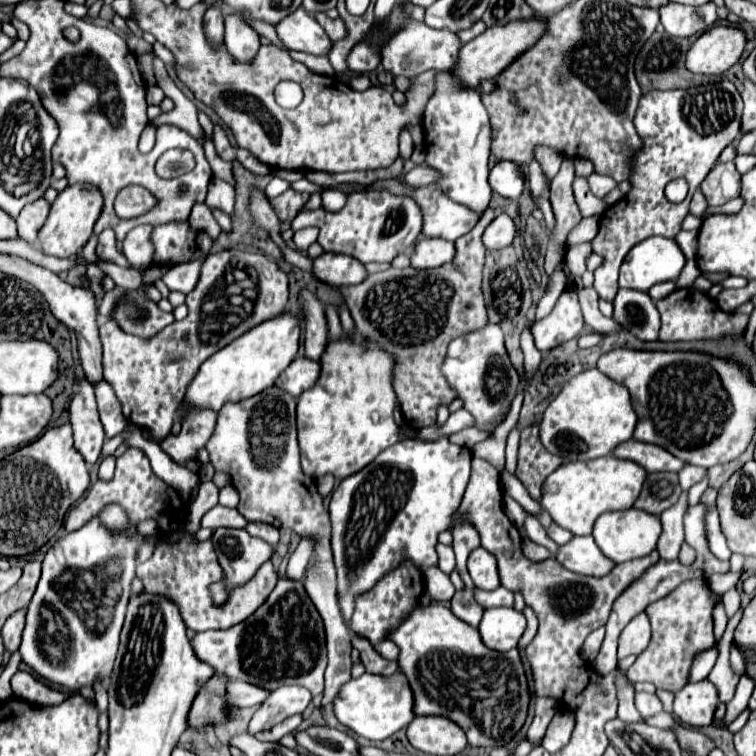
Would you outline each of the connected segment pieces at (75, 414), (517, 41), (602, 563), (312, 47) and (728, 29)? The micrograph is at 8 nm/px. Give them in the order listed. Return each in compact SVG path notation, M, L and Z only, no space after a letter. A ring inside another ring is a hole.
M76 380L78 390L70 402L70 424L74 428L74 446L86 464L98 462L104 444L104 426L98 418L94 388L86 380Z
M532 16L528 20L512 20L512 22L504 24L504 26L490 26L482 36L478 36L472 42L462 46L460 62L458 62L456 70L454 70L454 74L458 74L458 78L462 78L462 82L468 82L468 86L478 86L478 82L482 78L498 76L520 54L530 50L542 38L542 34L546 34L546 28L548 28L546 20L538 18L538 16Z
M574 536L568 544L558 548L556 560L576 574L596 578L608 574L614 568L614 564L610 564L610 560L606 560L606 556L598 550L592 536Z
M304 8L290 12L274 28L280 42L288 50L302 50L308 54L328 54L332 46L326 32Z
M714 26L690 46L686 68L694 74L722 74L738 62L746 36L736 26Z

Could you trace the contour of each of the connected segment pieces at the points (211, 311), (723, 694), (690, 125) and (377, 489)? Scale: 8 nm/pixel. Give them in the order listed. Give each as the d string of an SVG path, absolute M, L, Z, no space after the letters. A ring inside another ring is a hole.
M222 250L210 254L202 264L200 282L196 290L186 296L188 316L182 322L166 326L150 342L124 334L116 322L108 320L100 326L104 380L120 400L126 420L148 428L156 442L164 438L166 432L170 434L178 402L182 402L182 394L200 364L244 332L280 316L286 302L288 278L274 260L254 252Z
M742 608L728 620L726 630L724 632L724 640L718 643L718 662L712 668L712 672L708 674L708 680L714 682L716 690L718 690L718 698L720 702L728 704L735 694L735 689L741 675L735 673L730 664L730 645L734 639L734 630L736 629L742 617Z
M730 80L716 82L716 88L714 84L704 84L690 90L654 92L640 98L634 124L642 138L642 148L634 154L634 162L630 162L630 192L618 204L604 210L600 230L592 240L594 254L604 258L602 266L594 272L594 288L600 298L614 300L620 262L632 246L650 236L674 238L680 232L694 190L712 170L720 152L742 134L742 108L742 96ZM676 178L684 178L690 188L686 200L680 204L670 202L664 194L666 184Z
M448 436L434 442L420 438L396 442L362 470L346 476L330 498L332 550L338 572L338 604L350 624L354 602L386 572L410 560L418 570L438 566L438 534L450 528L468 478L472 452L450 444Z

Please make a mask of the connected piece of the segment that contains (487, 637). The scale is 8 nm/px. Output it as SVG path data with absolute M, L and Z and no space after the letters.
M490 608L478 626L482 642L496 652L508 652L518 646L526 630L526 618L514 608Z

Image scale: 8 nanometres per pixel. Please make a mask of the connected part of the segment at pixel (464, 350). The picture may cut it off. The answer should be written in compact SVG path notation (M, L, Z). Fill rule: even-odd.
M494 324L450 342L442 372L446 374L450 386L458 390L458 396L464 400L464 408L476 418L476 428L486 432L492 432L490 422L502 414L520 386L520 376L510 366L510 358L504 348L504 334Z

